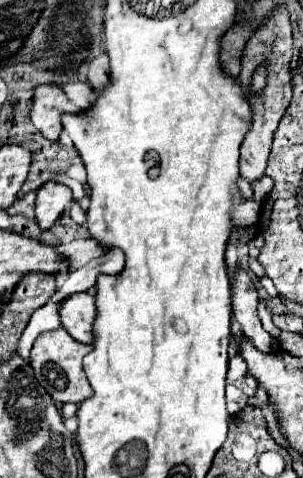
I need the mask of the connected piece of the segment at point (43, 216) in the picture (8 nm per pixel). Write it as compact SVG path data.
M47 181L39 191L37 191L37 203L35 203L35 217L37 225L47 231L51 225L63 215L67 205L71 203L71 189L67 185Z

